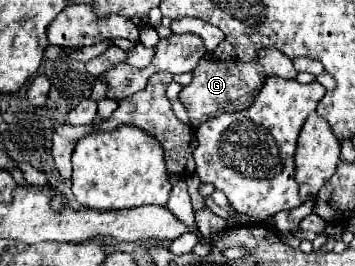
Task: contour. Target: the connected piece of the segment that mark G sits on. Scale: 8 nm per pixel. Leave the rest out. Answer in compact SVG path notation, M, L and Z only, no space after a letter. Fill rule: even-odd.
M266 48L258 52L258 58L254 62L242 62L242 60L214 60L214 58L202 58L200 64L194 68L194 78L188 86L180 92L180 102L184 104L190 124L198 128L206 120L216 118L222 112L238 112L252 104L256 92L260 92L264 78L278 76L278 78L296 78L296 70L292 66L292 60L284 56L282 52L274 48Z

